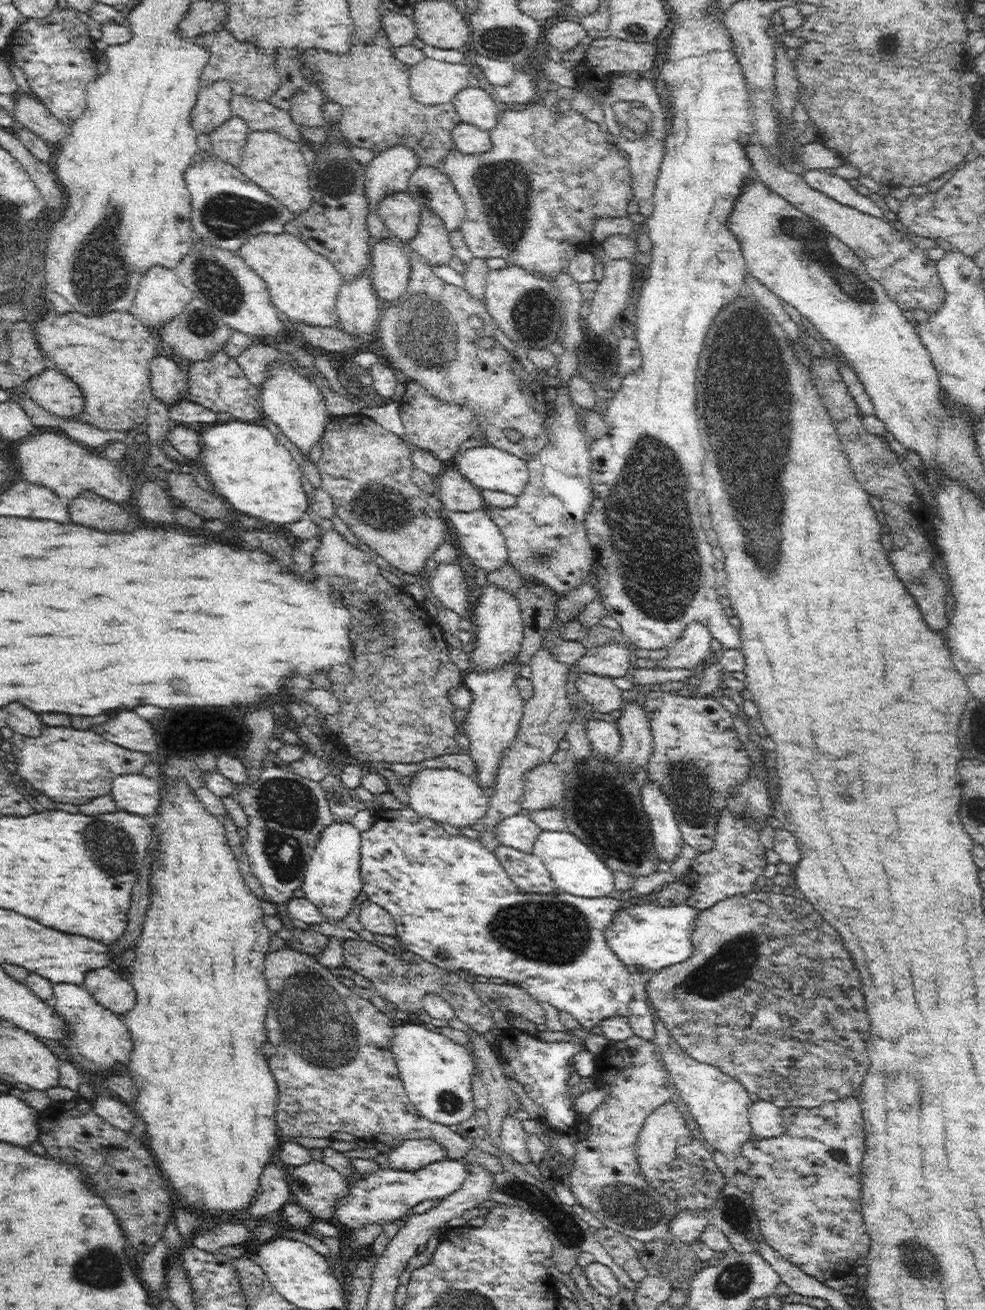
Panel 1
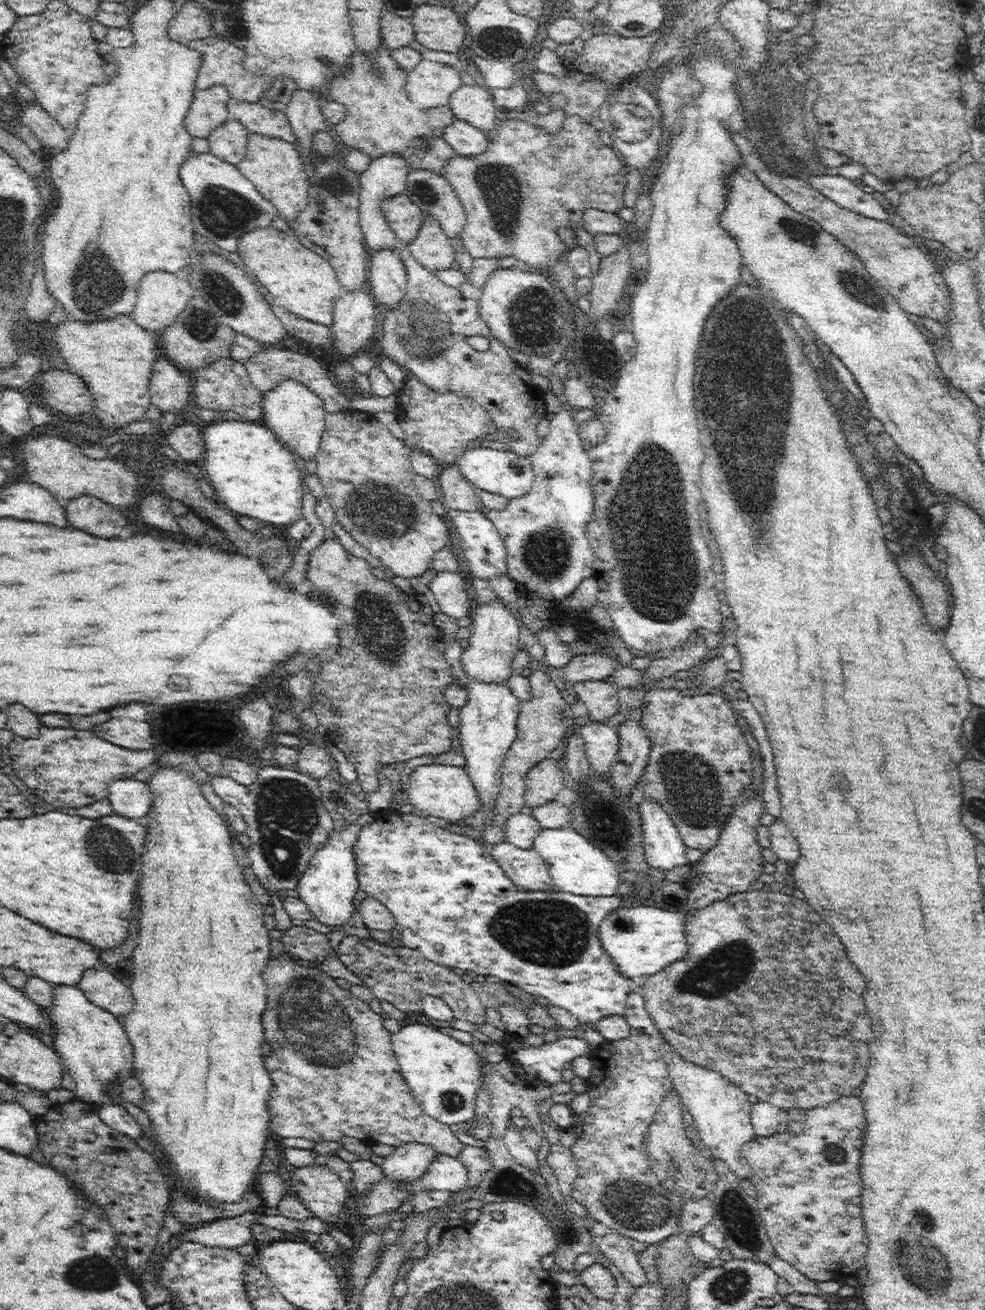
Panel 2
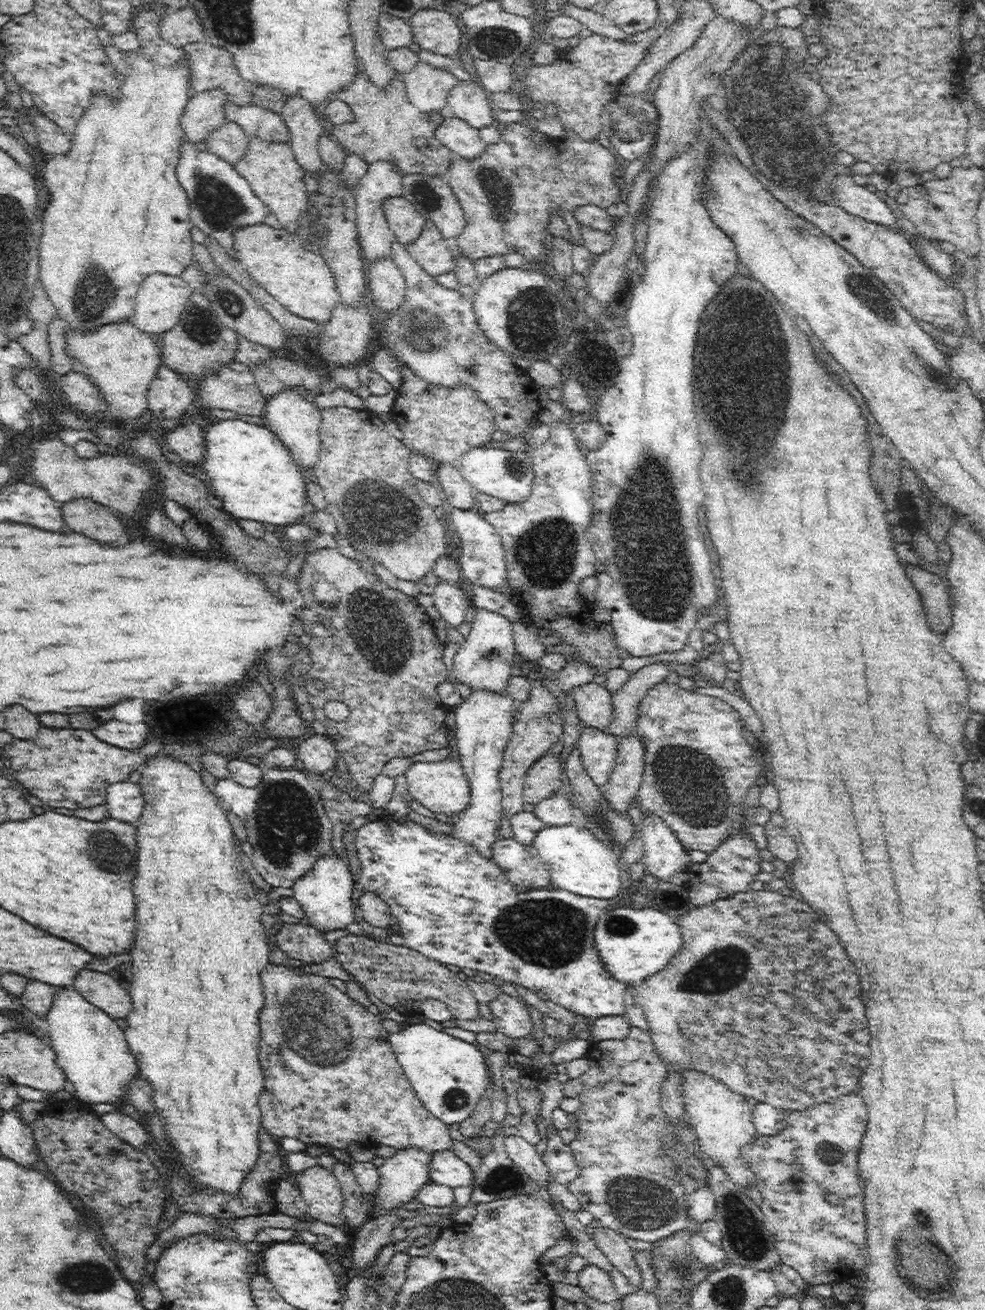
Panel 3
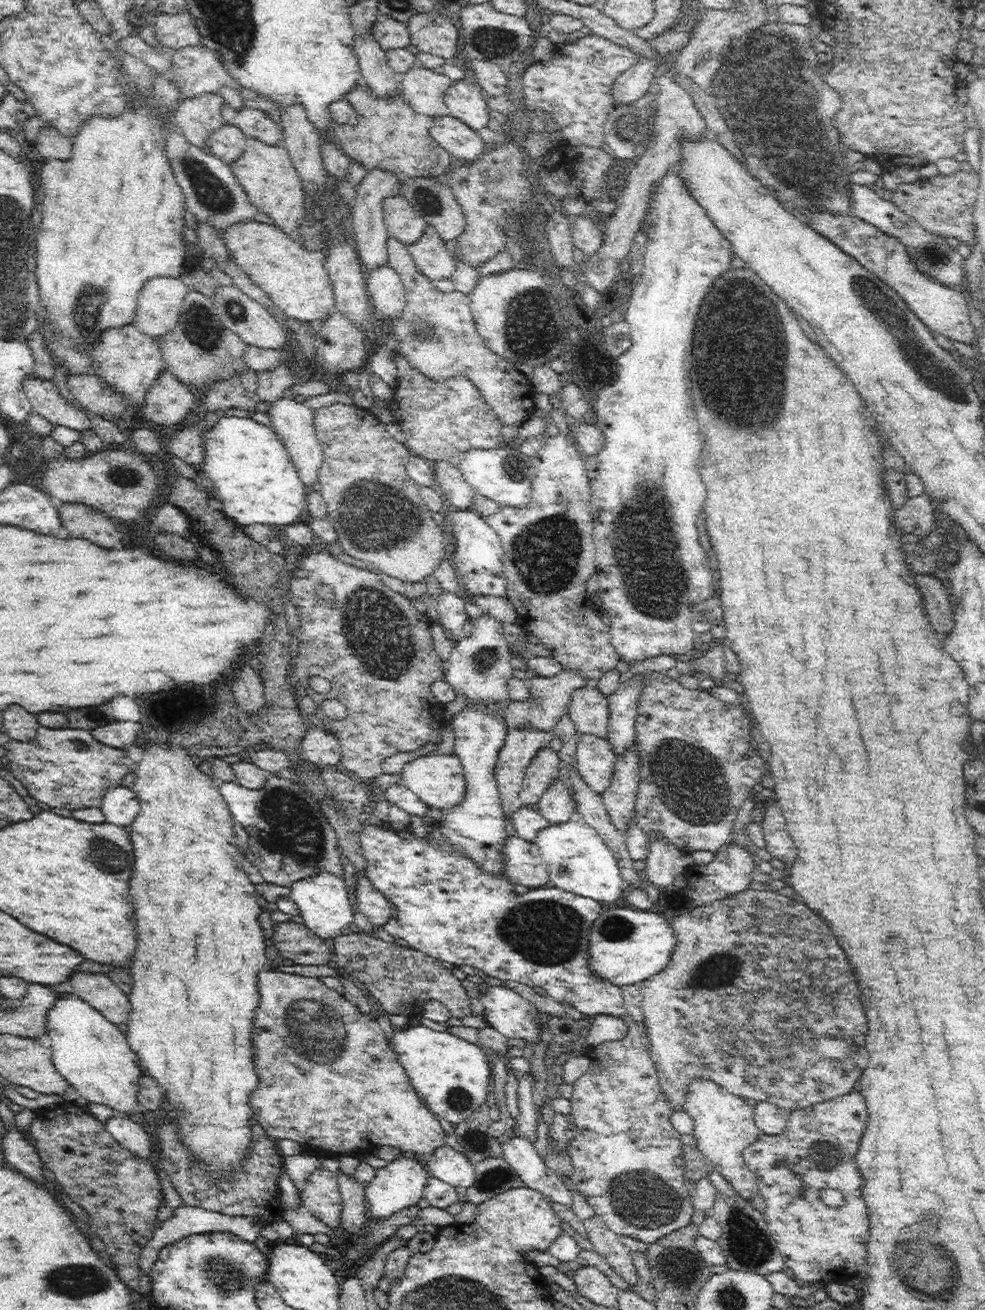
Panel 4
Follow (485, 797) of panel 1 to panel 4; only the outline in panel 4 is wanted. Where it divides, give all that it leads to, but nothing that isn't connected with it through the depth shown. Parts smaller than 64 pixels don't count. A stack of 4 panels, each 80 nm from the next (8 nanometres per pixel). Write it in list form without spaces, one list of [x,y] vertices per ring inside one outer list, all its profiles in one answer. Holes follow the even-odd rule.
[[[427,753],[404,762],[401,773],[402,782],[415,792],[430,807],[432,813],[442,806],[454,806],[465,790],[465,774],[459,756],[452,754]]]

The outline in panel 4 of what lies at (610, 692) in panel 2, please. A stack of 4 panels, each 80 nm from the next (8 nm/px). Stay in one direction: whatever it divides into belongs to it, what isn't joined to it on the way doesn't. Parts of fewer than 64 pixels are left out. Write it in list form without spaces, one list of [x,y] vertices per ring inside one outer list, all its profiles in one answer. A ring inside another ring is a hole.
[[[581,687],[574,690],[568,702],[570,720],[576,732],[607,738],[609,725],[609,706],[607,695],[597,692],[596,688]]]

